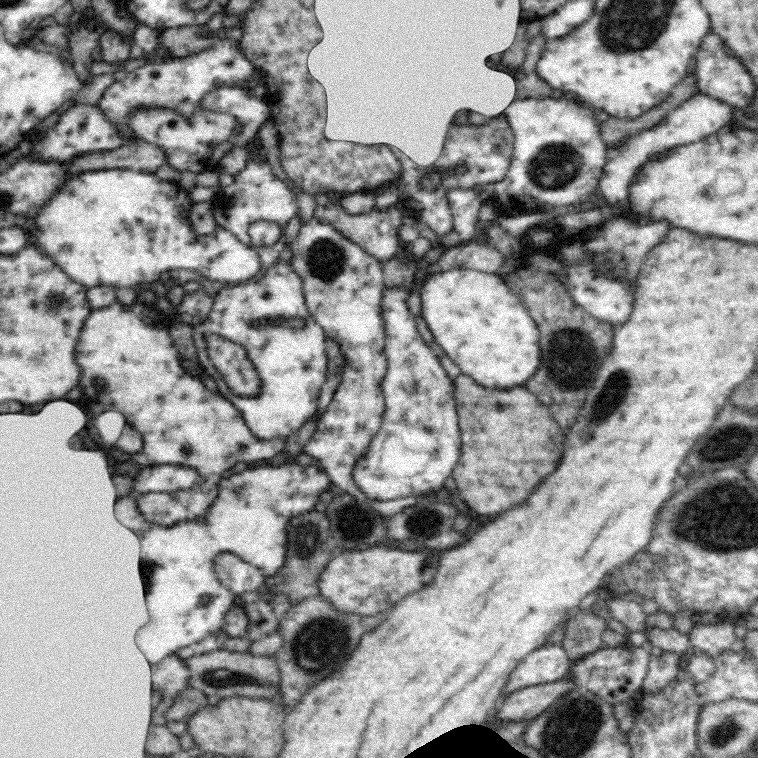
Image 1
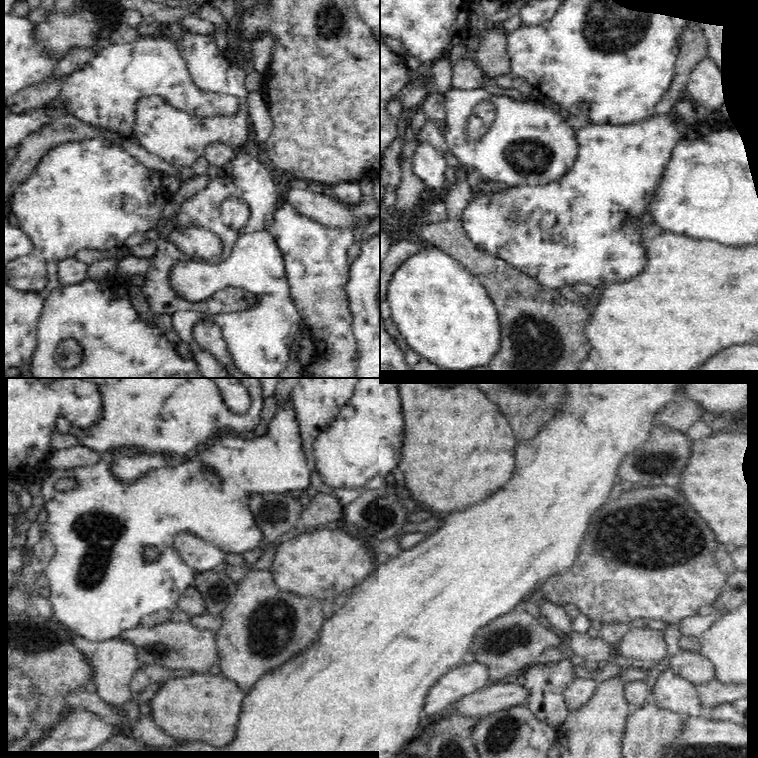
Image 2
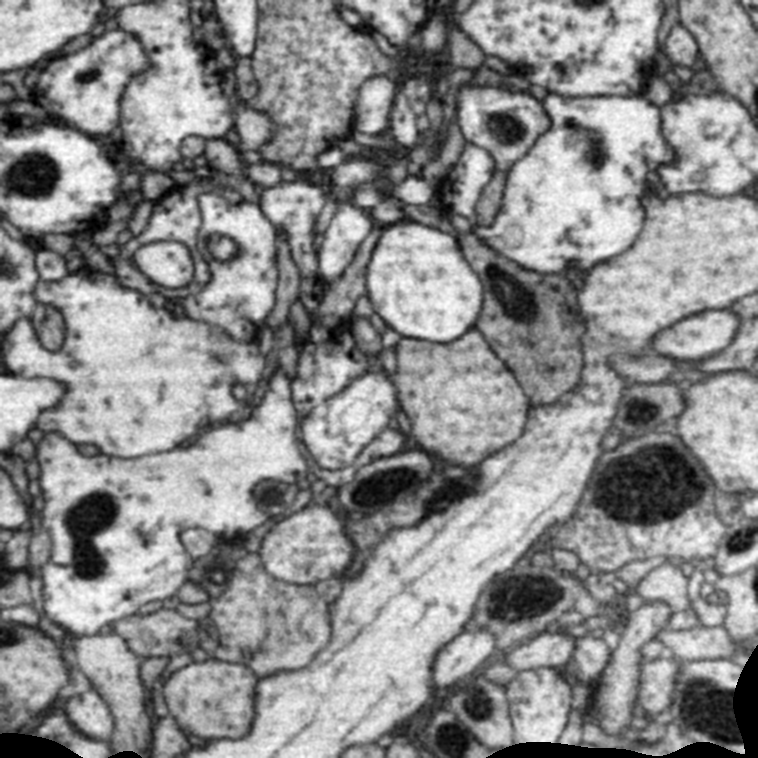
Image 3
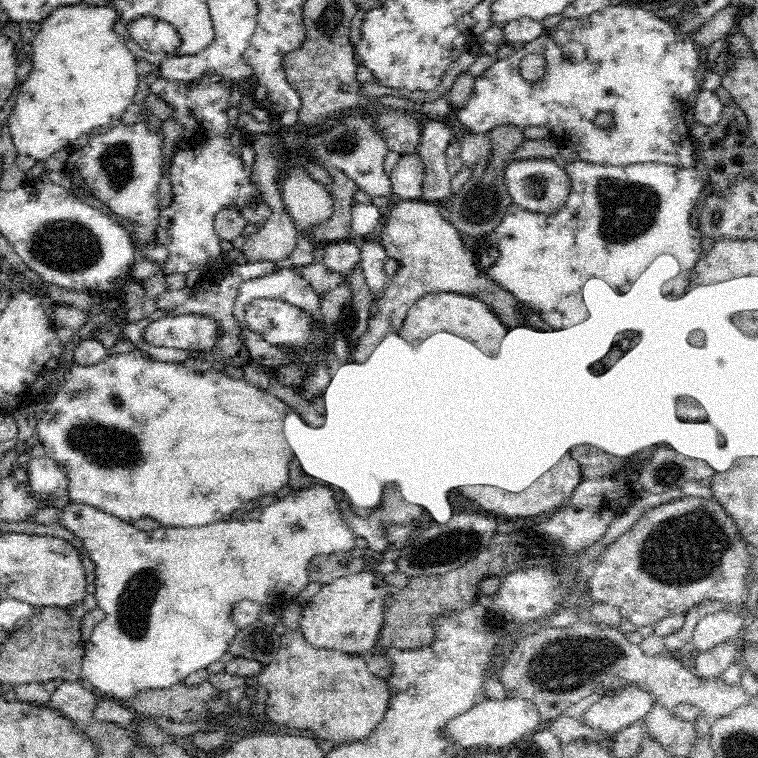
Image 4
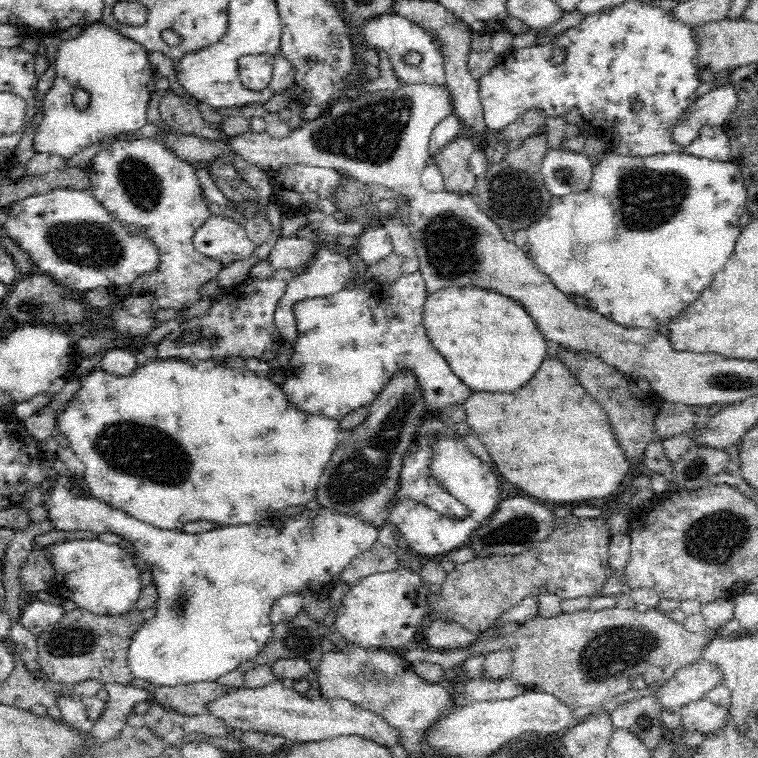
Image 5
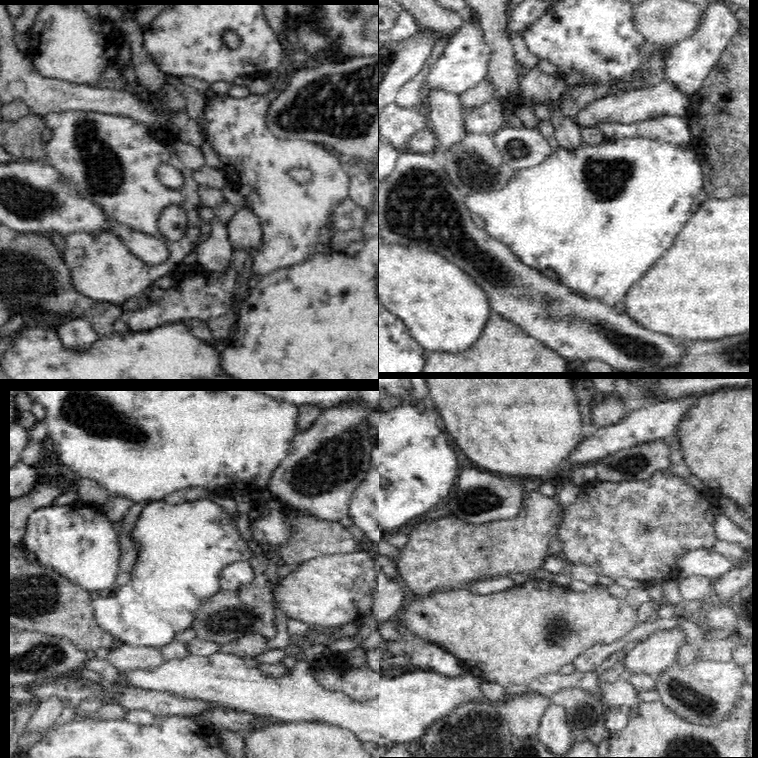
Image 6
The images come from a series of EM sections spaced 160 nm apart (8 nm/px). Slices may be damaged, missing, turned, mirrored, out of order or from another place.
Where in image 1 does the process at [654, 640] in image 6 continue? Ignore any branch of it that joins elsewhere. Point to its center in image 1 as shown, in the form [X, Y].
[528, 703]

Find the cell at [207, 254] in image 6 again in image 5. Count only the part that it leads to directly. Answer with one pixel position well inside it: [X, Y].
[219, 238]

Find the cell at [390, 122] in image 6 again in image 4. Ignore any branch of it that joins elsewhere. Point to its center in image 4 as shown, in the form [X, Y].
[436, 138]

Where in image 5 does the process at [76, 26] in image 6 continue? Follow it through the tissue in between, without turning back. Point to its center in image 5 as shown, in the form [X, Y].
[116, 71]

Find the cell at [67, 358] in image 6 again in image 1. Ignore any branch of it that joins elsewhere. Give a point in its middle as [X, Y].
[127, 346]

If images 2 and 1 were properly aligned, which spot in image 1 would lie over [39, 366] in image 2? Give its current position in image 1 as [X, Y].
[70, 395]

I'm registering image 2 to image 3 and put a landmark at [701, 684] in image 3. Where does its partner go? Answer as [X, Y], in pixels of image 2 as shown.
[677, 736]

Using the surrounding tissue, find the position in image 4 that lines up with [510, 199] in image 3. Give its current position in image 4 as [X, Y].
[550, 263]

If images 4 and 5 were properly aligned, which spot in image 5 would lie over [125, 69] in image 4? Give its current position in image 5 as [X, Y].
[152, 72]

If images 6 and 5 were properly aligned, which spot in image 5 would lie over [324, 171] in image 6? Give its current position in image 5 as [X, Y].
[355, 197]

